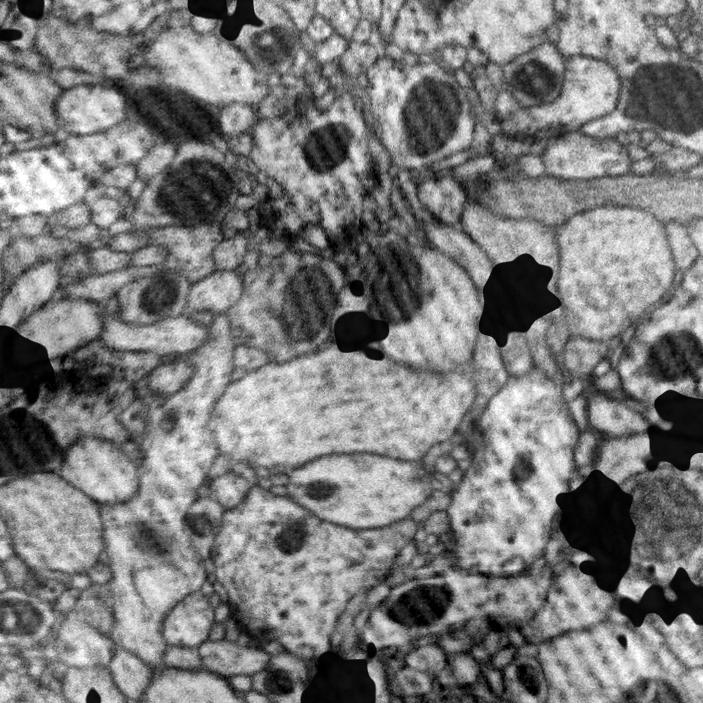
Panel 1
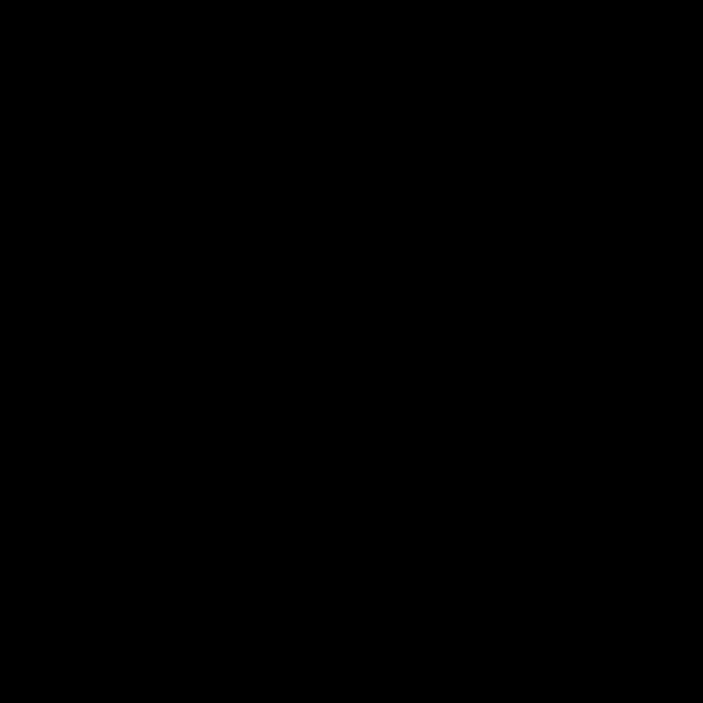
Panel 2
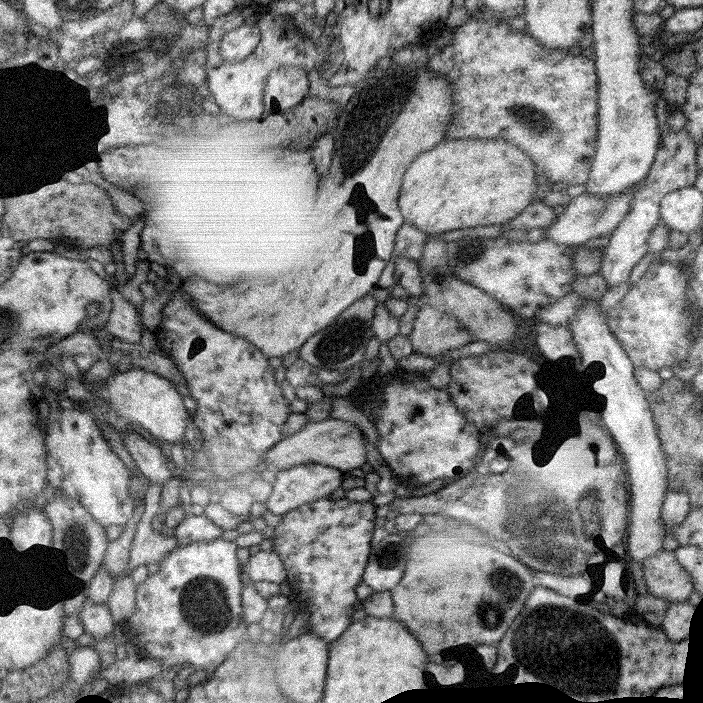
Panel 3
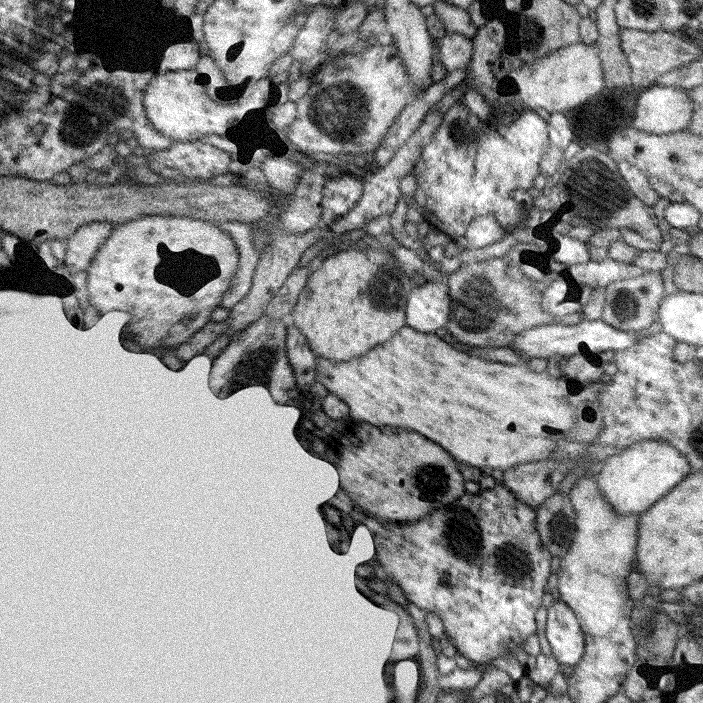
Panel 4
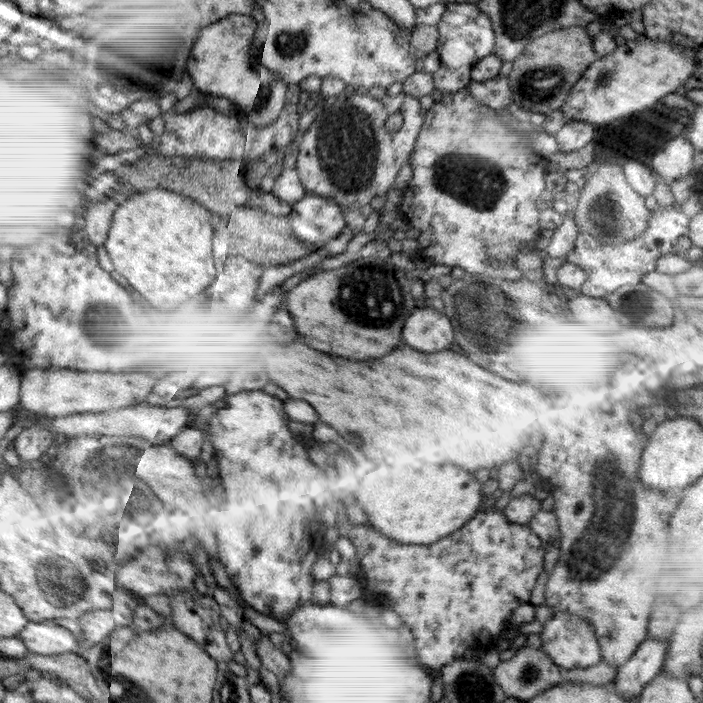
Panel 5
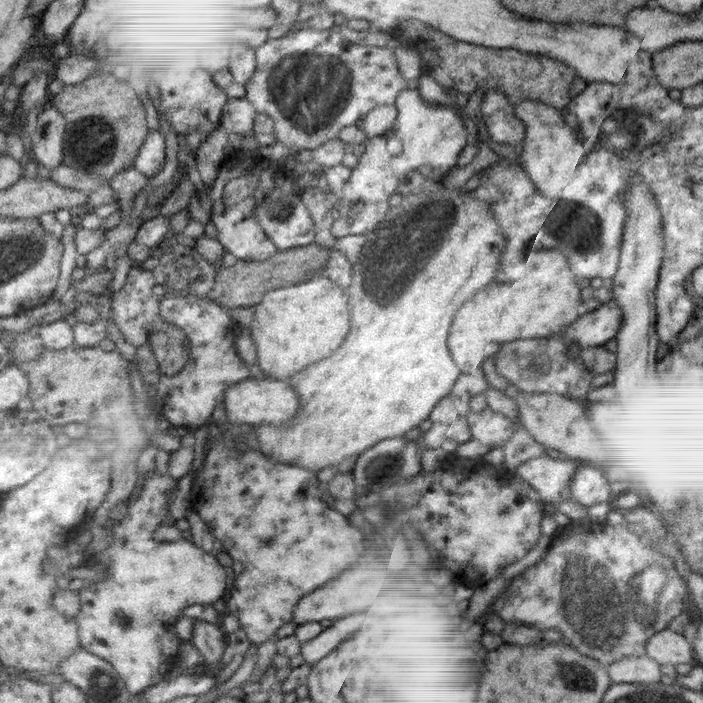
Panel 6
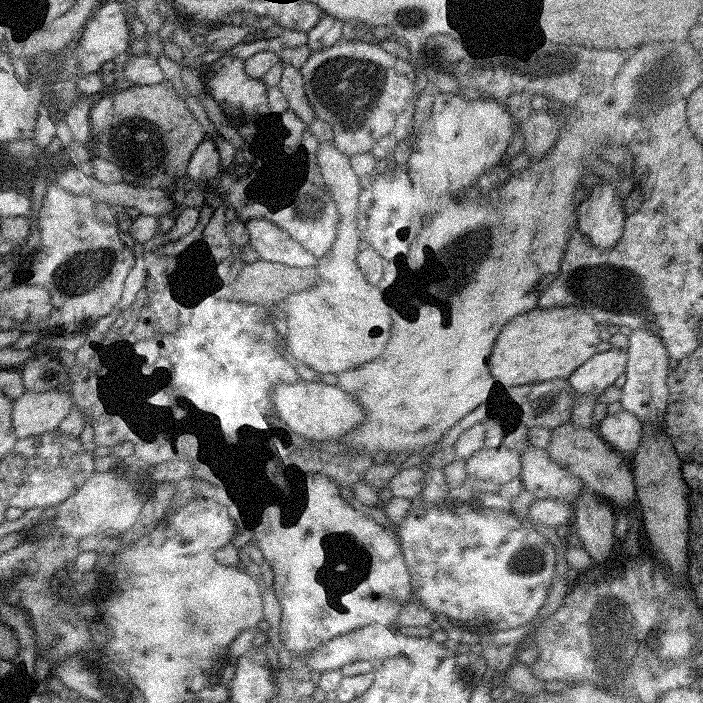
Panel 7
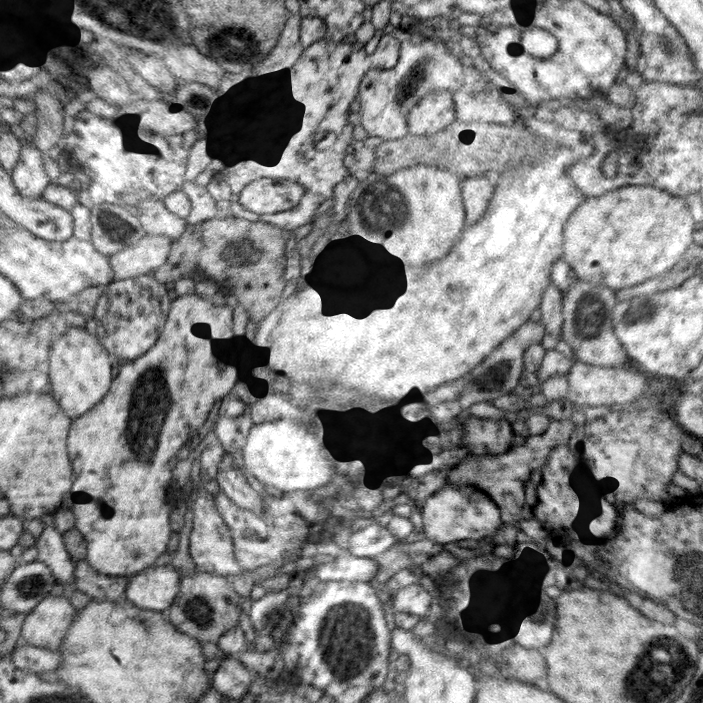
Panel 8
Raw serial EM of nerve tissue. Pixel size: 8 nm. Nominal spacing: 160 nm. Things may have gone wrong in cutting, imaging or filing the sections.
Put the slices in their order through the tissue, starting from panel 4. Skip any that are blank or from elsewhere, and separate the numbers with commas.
4, 1, 5, 8, 3, 6, 7

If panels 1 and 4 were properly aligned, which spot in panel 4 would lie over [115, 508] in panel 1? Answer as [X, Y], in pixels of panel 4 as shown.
[638, 506]

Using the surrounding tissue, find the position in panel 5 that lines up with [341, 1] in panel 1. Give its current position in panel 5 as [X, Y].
[460, 36]

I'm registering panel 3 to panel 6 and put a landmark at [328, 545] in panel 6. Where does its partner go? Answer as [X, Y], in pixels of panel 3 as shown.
[279, 415]

